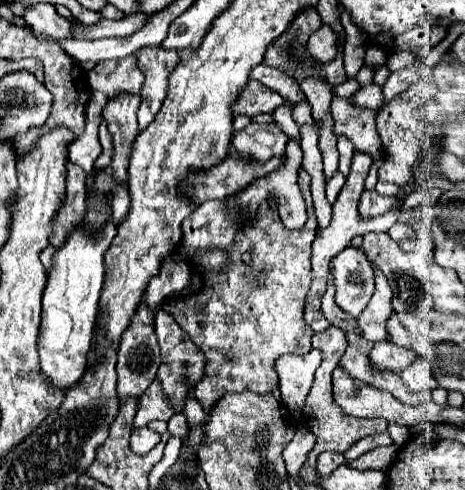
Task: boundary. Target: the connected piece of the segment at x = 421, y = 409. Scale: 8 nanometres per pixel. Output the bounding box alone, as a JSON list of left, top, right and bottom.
[333,367,443,425]

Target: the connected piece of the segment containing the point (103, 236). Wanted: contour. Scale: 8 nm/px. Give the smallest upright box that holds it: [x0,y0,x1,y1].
[37,223,117,391]

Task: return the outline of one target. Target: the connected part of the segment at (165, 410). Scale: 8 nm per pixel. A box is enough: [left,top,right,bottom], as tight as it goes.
[135,379,173,427]

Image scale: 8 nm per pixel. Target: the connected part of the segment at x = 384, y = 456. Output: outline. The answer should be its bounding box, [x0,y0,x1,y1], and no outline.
[347,445,397,470]

